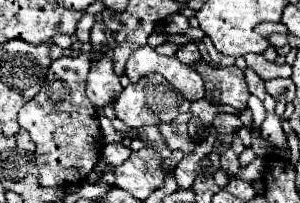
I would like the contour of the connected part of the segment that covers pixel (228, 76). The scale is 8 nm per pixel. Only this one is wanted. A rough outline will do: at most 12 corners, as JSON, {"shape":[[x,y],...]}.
{"shape":[[195,62],[205,80],[207,100],[219,104],[247,108],[251,96],[243,70]]}

